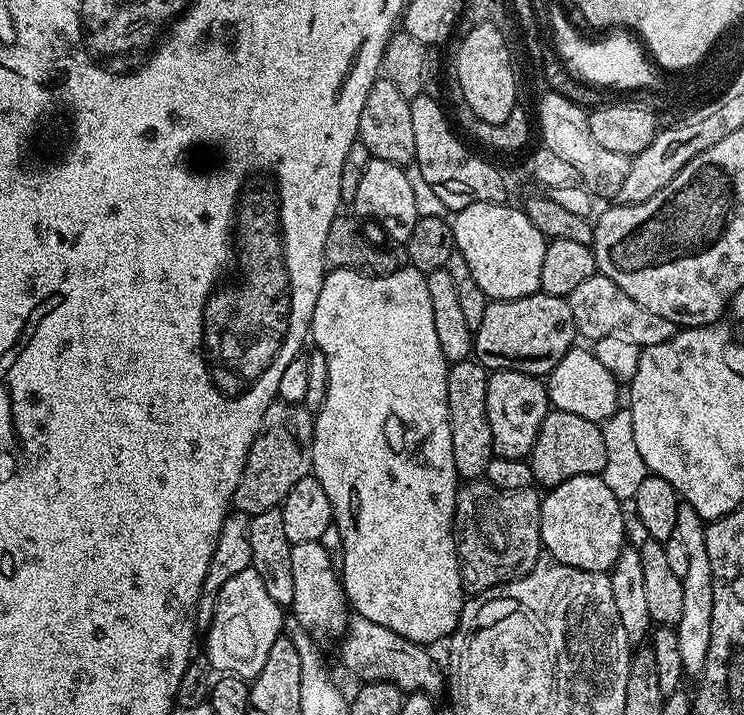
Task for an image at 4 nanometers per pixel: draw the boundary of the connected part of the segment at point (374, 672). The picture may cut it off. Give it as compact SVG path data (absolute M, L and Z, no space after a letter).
M356 614L348 621L347 628L343 629L344 641L340 644L340 660L348 672L357 676L357 681L386 682L394 684L401 692L411 694L426 692L429 694L443 693L446 688L446 676L436 665L429 649L422 644L410 642L404 636L394 634L386 626L378 626L378 622L370 622L370 618L362 618Z

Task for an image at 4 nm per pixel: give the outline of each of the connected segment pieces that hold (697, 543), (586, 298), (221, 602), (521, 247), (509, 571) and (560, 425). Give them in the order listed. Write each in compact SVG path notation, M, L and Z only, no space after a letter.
M681 502L678 506L678 522L676 523L676 534L674 539L678 542L682 542L682 547L686 549L688 569L686 569L686 574L680 578L680 581L682 582L682 618L678 618L678 622L674 627L676 633L678 634L678 650L682 653L682 666L684 667L685 673L687 673L689 677L699 677L701 673L703 673L704 667L706 666L706 654L710 650L710 634L712 633L712 619L714 618L714 574L710 570L710 558L706 555L706 534L704 533L705 527L706 522L698 514L698 510L694 510L694 506Z
M602 275L591 276L577 286L569 296L566 297L570 306L570 314L574 314L576 331L581 337L584 336L588 342L595 342L598 338L626 338L626 342L634 342L640 345L641 349L650 346L658 346L658 342L666 342L671 336L675 336L678 326L659 314L650 314L626 290L622 290L610 278Z
M250 567L234 574L234 578L230 578L230 582L218 590L214 614L207 625L208 641L204 644L204 652L208 655L207 663L211 671L226 676L240 676L249 682L255 680L262 666L266 666L270 646L274 646L276 639L285 631L284 616L285 609L270 598L262 578L258 578L258 570Z
M489 200L474 202L459 209L455 213L456 220L451 221L455 251L466 258L466 266L470 266L474 282L482 286L489 301L517 300L540 291L546 238L538 226L526 218L524 211L510 205L508 202L492 204Z
M483 478L459 485L454 521L456 558L460 582L469 593L485 592L499 584L519 580L540 559L541 499L535 487L504 492Z
M550 410L532 447L532 479L541 489L547 490L570 478L601 475L606 460L603 430L597 421L581 418L578 414L570 414L566 410Z

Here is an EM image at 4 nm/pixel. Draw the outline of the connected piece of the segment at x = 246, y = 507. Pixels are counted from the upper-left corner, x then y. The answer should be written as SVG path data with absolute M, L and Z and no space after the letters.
M273 402L260 424L260 433L248 451L242 478L234 490L232 508L250 518L271 508L279 508L286 494L312 471L312 439L316 421L303 404Z

